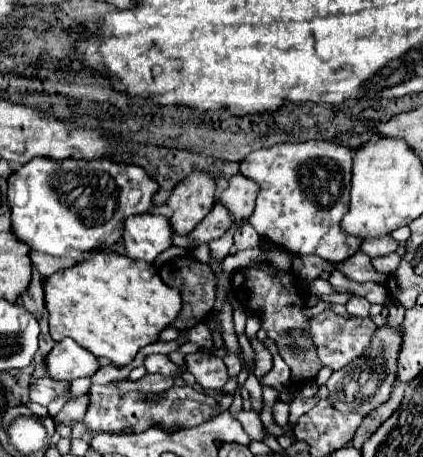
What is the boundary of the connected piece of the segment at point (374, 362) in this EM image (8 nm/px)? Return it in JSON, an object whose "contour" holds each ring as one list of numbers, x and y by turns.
{"contour":[[389,321,385,325,377,327,369,349,365,351,363,357,351,361,347,367,333,371,333,375,327,381,329,397,331,397,331,407,335,407,341,413,359,413,359,415,369,415,375,411,379,405,387,403,393,385,397,379,397,359,399,359,399,349,403,343,403,327,391,327]]}

